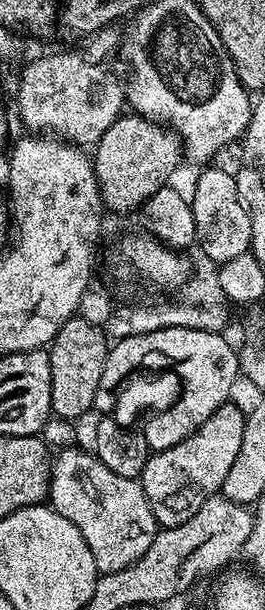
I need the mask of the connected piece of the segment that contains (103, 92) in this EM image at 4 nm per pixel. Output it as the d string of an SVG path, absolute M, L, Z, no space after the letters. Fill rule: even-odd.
M105 29L98 31L85 43L88 44L86 44L81 51L60 51L57 55L40 55L38 57L36 55L31 61L25 63L23 72L20 76L19 91L16 95L16 99L19 99L20 101L20 119L26 126L28 126L27 130L29 132L51 133L53 136L63 137L65 140L71 141L77 145L85 145L84 143L88 143L88 145L95 145L95 143L97 143L97 141L102 137L102 133L106 133L106 129L110 129L110 125L114 125L114 121L120 118L126 107L126 87L123 82L119 83L114 76L104 75L103 63L104 59L110 58L115 51L117 54L118 48L122 43L121 32L119 30L116 32L116 29Z

